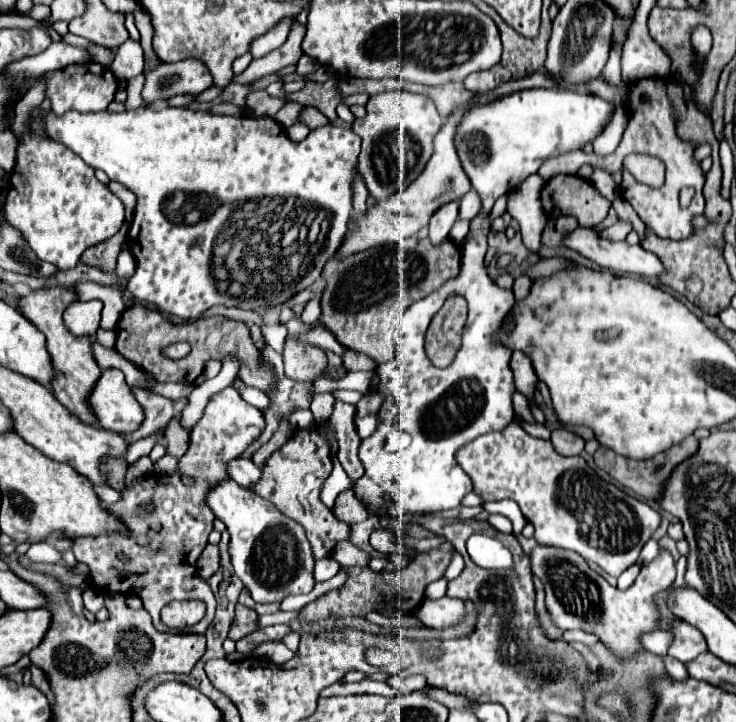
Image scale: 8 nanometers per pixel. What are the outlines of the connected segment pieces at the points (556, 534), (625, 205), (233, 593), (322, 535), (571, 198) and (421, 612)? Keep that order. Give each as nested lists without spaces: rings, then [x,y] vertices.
[[[515,420],[509,422],[503,430],[483,434],[463,446],[457,454],[457,462],[471,476],[473,490],[481,498],[489,502],[503,498],[515,500],[523,516],[535,526],[535,540],[539,544],[573,550],[585,560],[599,564],[611,576],[619,576],[637,562],[641,548],[661,524],[661,514],[655,512],[649,504],[625,494],[615,484],[609,484],[595,476],[595,472],[585,464],[581,456],[567,458],[557,454],[549,440],[541,440],[527,434]]]
[[[620,197],[612,203],[612,207],[617,210],[619,220],[629,222],[629,224],[633,226],[633,230],[639,234],[639,242],[643,242],[643,238],[645,238],[645,224],[641,222],[641,218],[637,216],[637,213],[632,206],[629,206],[629,202]]]
[[[223,532],[221,542],[219,542],[221,566],[211,578],[207,578],[207,584],[211,586],[215,600],[217,600],[217,610],[223,610],[223,606],[227,606],[227,610],[233,610],[237,596],[243,588],[243,582],[239,582],[239,578],[235,578],[233,574],[233,566],[231,566],[229,552],[227,552],[227,542],[229,542],[229,534]]]
[[[315,428],[297,430],[287,440],[287,444],[281,446],[267,460],[261,480],[253,486],[253,490],[261,498],[267,498],[269,502],[273,502],[283,514],[287,514],[289,518],[293,518],[295,522],[299,522],[305,528],[307,538],[313,546],[315,560],[329,556],[333,552],[335,544],[339,540],[347,540],[347,536],[349,536],[349,524],[339,522],[333,516],[333,512],[329,508],[325,508],[325,504],[319,500],[323,482],[329,478],[331,468],[333,468],[331,448],[329,448],[329,442],[325,440],[325,436],[323,434],[315,436]]]
[[[555,176],[541,190],[541,204],[549,220],[575,216],[579,226],[597,228],[597,190],[579,176]]]
[[[443,596],[439,600],[425,600],[413,616],[417,616],[425,626],[449,628],[465,618],[465,602],[449,596]]]

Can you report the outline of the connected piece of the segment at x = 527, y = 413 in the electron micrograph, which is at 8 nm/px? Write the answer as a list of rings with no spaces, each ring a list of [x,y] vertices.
[[[515,391],[512,396],[512,401],[516,415],[521,416],[526,422],[536,422],[535,419],[533,419],[530,408],[528,407],[528,400],[524,395],[519,393],[518,391]]]

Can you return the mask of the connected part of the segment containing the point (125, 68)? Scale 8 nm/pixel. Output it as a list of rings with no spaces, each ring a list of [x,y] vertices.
[[[127,40],[117,48],[111,72],[117,80],[131,80],[143,72],[143,48],[139,42]]]

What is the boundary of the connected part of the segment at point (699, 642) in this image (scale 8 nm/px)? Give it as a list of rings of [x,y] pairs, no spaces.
[[[679,620],[679,622],[675,622],[675,626],[671,630],[675,634],[675,640],[667,652],[669,656],[687,664],[687,662],[695,660],[699,654],[707,652],[707,642],[705,642],[703,634],[697,628],[693,628],[691,624]]]

